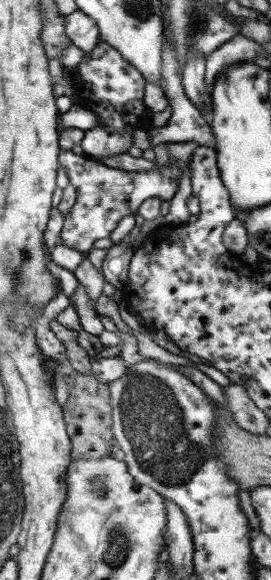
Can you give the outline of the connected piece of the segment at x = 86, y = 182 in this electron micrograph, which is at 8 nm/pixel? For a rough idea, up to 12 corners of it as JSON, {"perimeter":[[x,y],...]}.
{"perimeter":[[61,151],[76,201],[64,245],[91,251],[143,202],[171,200],[181,169],[130,172]]}

